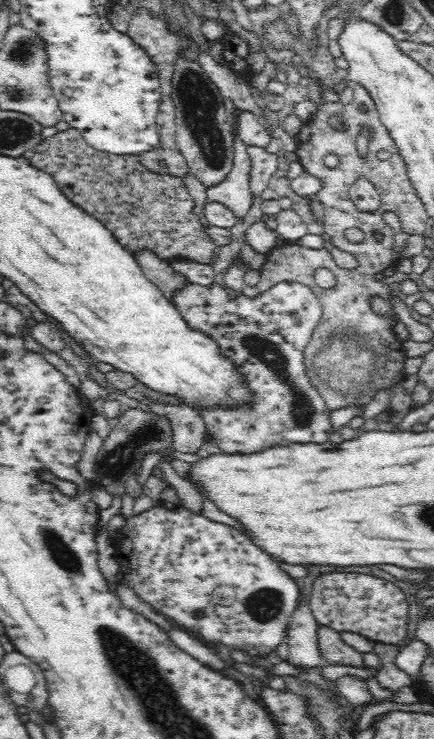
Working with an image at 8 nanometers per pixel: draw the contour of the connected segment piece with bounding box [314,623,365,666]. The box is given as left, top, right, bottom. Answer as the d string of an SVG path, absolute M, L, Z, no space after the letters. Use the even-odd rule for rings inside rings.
M316 623L314 640L316 650L325 662L365 666L359 662L359 654L357 654L356 649L344 643L334 629Z

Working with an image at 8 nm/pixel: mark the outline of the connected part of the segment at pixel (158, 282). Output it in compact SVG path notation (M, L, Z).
M140 252L135 256L135 261L146 280L153 284L168 302L173 302L174 294L180 292L180 288L188 286L188 279L172 266L172 261L162 260L149 252Z

